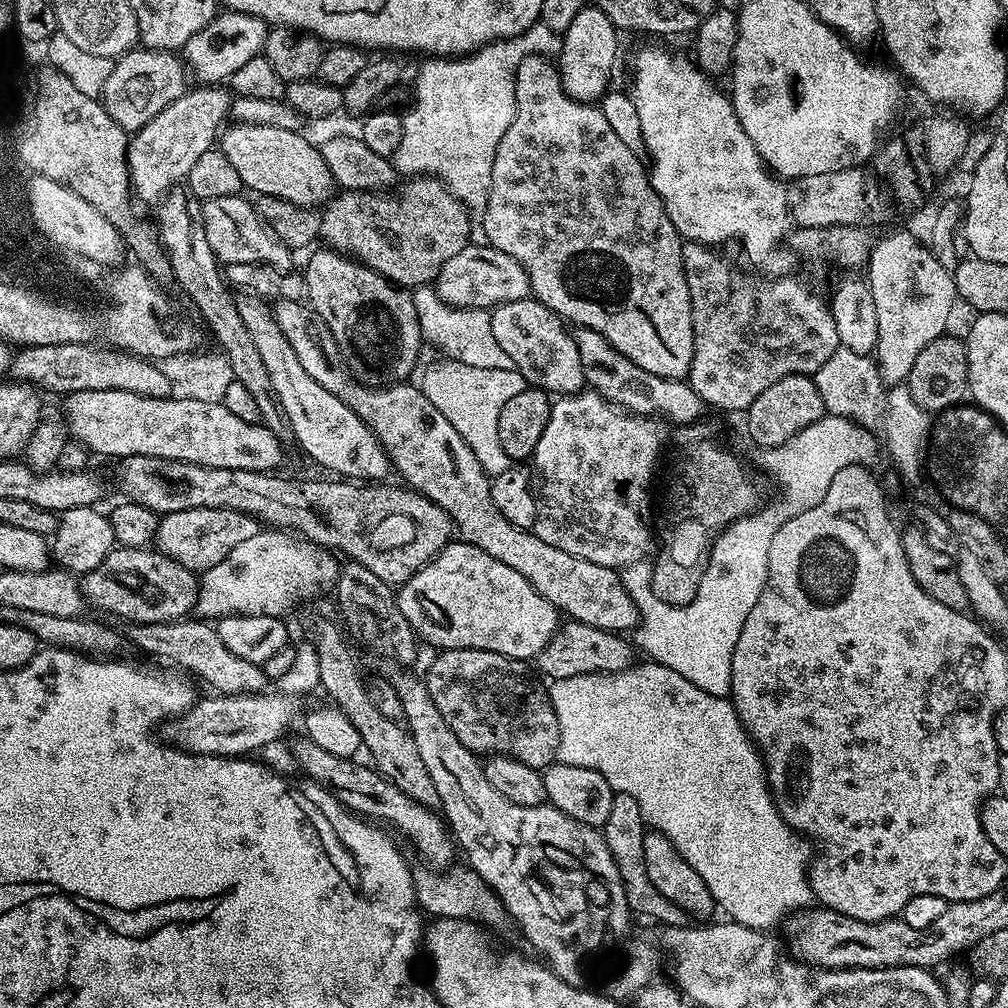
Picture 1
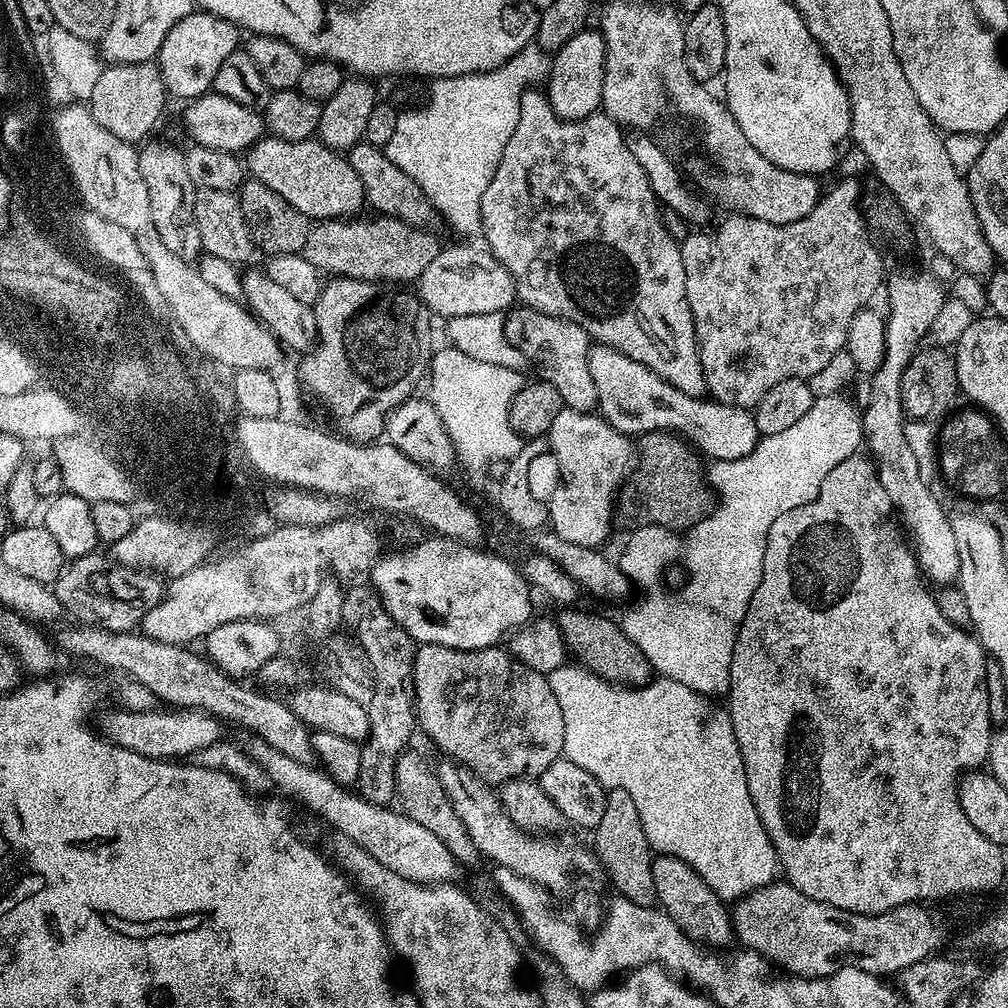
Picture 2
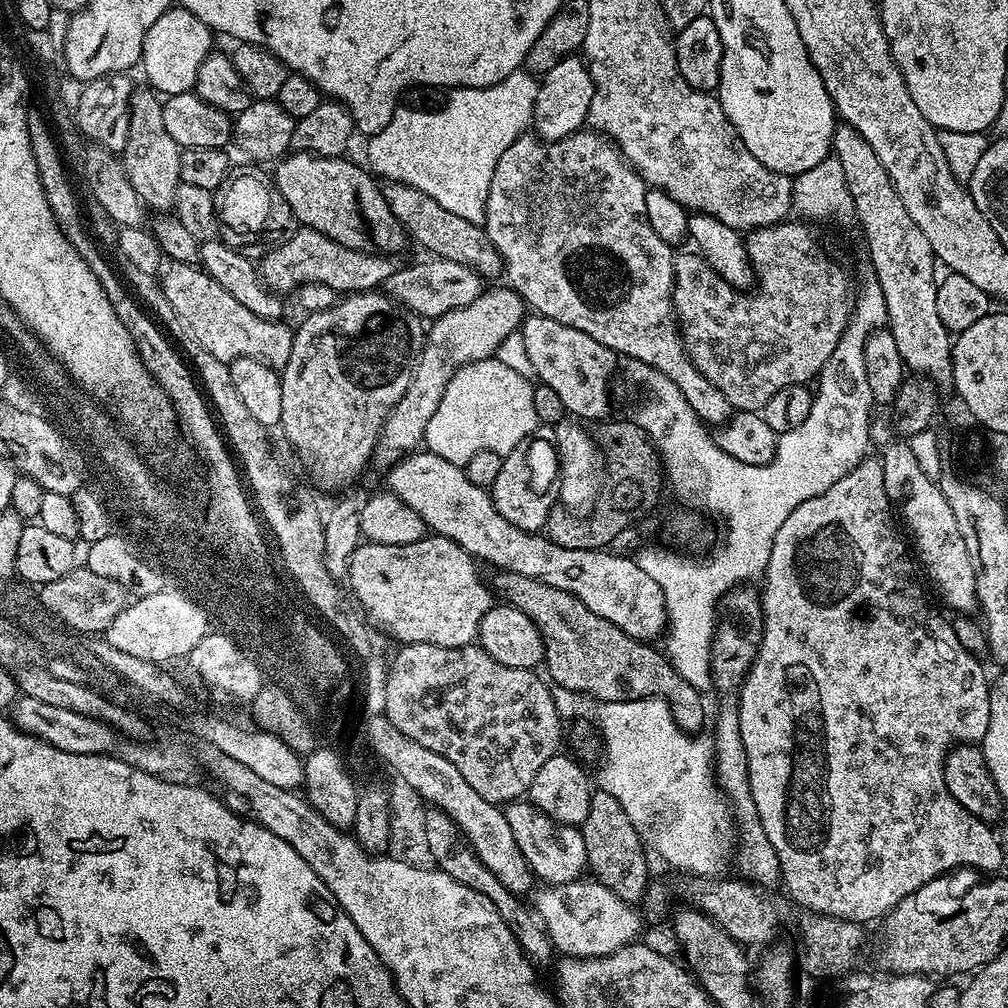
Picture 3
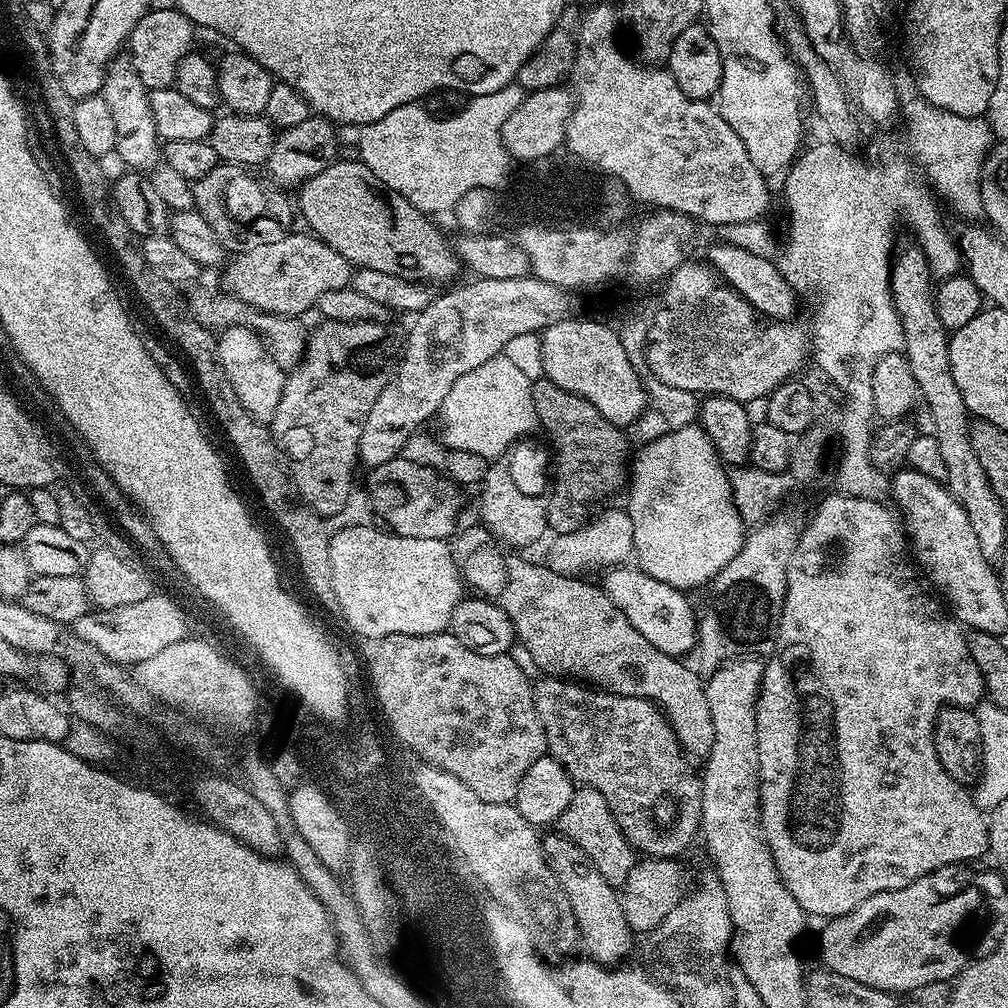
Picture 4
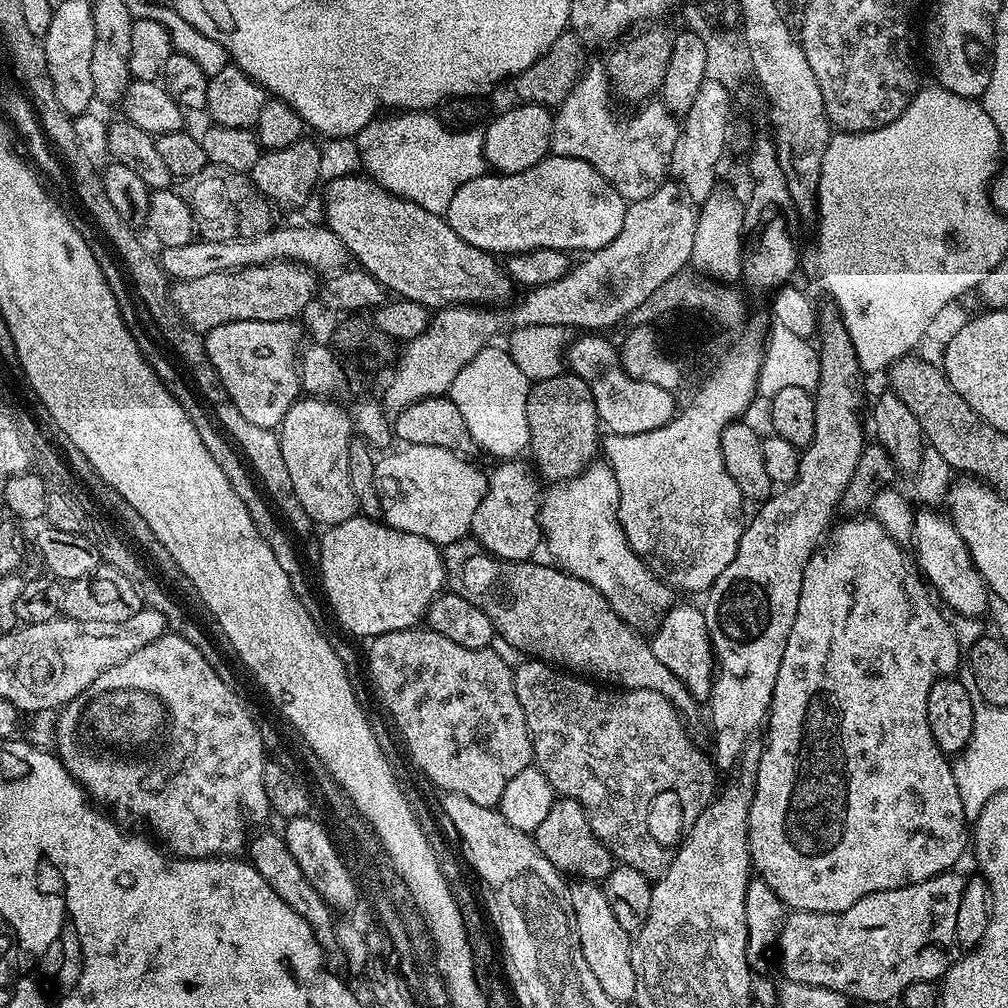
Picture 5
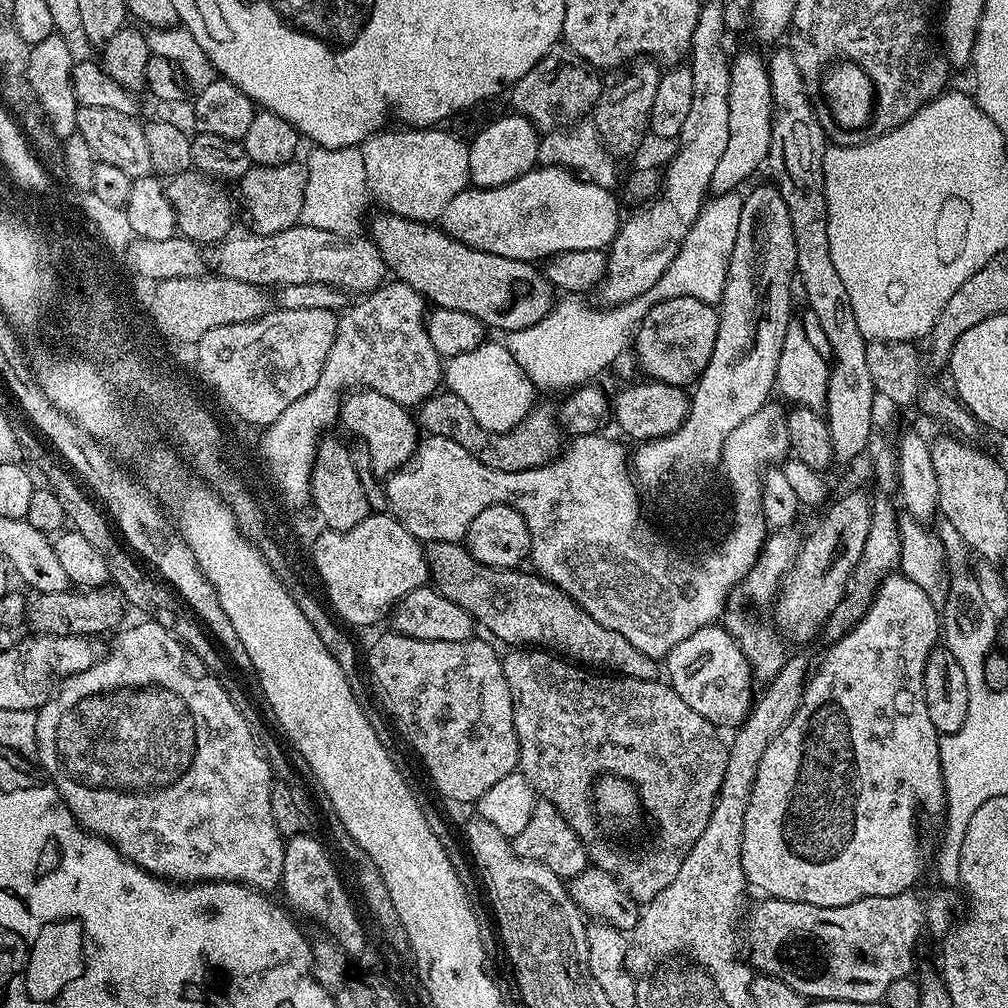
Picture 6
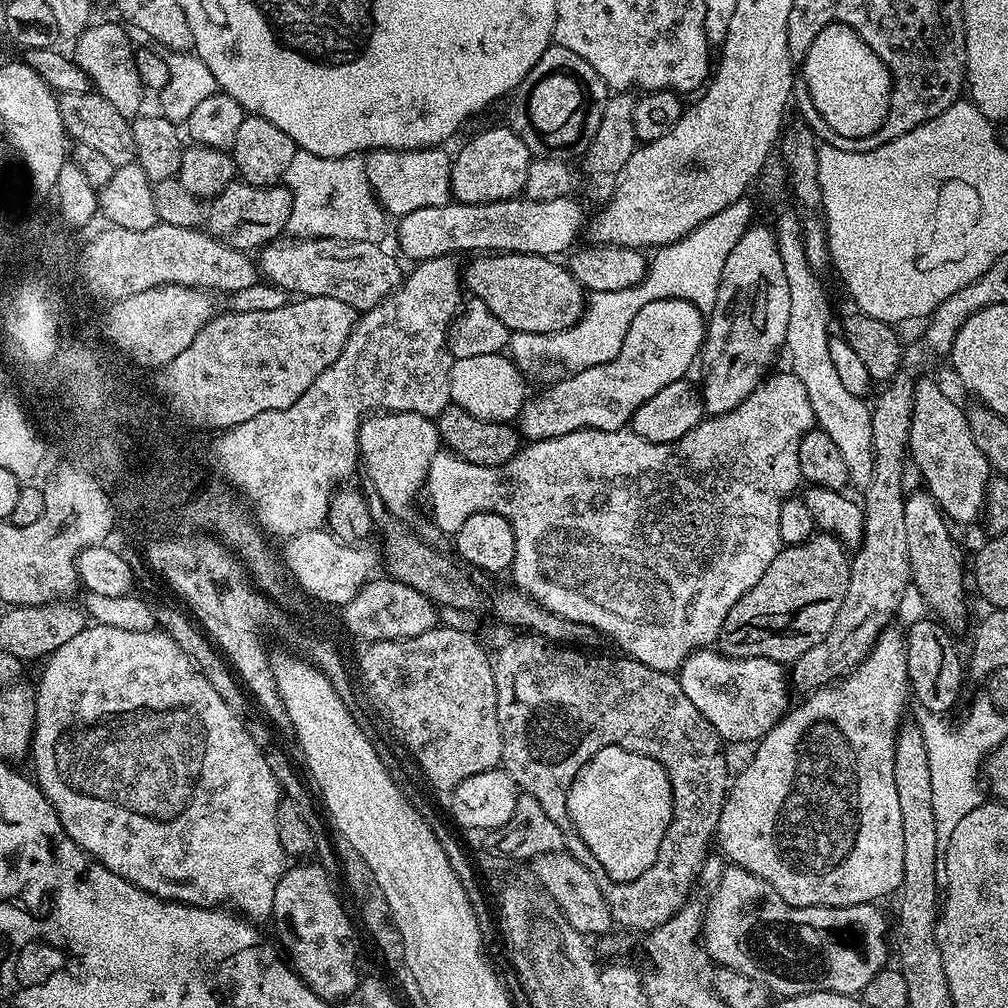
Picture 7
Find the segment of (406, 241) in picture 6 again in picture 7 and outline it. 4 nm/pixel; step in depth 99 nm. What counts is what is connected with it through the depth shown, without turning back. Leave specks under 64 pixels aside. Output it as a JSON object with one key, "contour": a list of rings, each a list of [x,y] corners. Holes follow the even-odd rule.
{"contour":[[[506,252],[503,254],[480,254],[469,260],[472,261],[469,262],[468,268],[466,264],[462,272],[467,291],[469,288],[472,291],[469,293],[473,297],[486,302],[486,306],[490,306],[490,310],[494,310],[494,314],[506,325],[509,333],[550,334],[551,332],[564,331],[583,318],[586,290],[559,259],[532,256],[528,252]]]}

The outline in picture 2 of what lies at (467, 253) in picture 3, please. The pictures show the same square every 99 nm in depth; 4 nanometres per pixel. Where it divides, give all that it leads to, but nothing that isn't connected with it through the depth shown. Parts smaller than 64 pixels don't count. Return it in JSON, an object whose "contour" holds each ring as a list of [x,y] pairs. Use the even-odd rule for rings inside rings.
{"contour":[[[361,142],[354,145],[353,148],[347,149],[346,159],[354,168],[354,174],[358,174],[358,178],[362,178],[362,190],[369,209],[376,208],[372,210],[379,215],[389,216],[415,228],[428,230],[433,227],[432,219],[437,219],[438,216],[436,207],[424,193],[422,186],[418,186],[418,182],[414,182],[414,178],[410,178],[410,175],[400,170],[387,157],[383,147]]]}

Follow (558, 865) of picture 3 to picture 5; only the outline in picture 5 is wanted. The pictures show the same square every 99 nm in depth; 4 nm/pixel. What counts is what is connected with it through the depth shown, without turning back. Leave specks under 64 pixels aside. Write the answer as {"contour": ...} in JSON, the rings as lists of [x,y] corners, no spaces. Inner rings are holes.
{"contour":[[[581,879],[568,889],[570,902],[574,906],[574,918],[578,930],[578,942],[582,946],[582,958],[586,958],[586,966],[598,978],[598,986],[610,994],[612,1000],[631,1001],[636,995],[636,975],[632,965],[633,937],[624,929],[622,922],[608,901],[608,893],[599,883]]]}

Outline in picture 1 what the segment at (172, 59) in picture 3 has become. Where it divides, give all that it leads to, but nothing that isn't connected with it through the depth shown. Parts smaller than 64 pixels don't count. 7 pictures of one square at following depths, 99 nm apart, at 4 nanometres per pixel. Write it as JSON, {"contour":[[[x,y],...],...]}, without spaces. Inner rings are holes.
{"contour":[[[221,11],[210,23],[202,26],[194,38],[190,38],[182,49],[182,59],[204,86],[220,86],[231,81],[234,70],[238,70],[250,58],[261,55],[270,28],[264,21],[245,12]]]}

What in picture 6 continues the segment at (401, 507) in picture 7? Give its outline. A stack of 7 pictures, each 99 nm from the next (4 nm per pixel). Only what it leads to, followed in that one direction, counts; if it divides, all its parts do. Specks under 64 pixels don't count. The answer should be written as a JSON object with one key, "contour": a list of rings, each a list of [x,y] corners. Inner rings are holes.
{"contour":[[[361,387],[359,390],[349,391],[341,399],[339,423],[341,425],[344,423],[362,443],[368,444],[368,460],[372,463],[373,470],[380,475],[380,478],[391,476],[393,472],[397,472],[398,469],[404,467],[416,454],[418,424],[414,419],[413,413],[411,416],[408,412],[411,411],[405,405],[386,398],[386,394],[378,394],[372,388]]]}

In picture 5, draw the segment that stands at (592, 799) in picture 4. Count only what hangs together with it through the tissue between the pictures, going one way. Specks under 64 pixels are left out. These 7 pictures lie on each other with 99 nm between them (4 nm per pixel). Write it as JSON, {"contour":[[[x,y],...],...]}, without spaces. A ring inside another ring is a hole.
{"contour":[[[560,796],[552,804],[550,814],[546,814],[542,826],[534,833],[538,850],[561,874],[573,872],[576,878],[585,878],[593,882],[607,881],[614,867],[612,851],[600,841],[590,828],[590,818],[586,810],[574,798]]]}

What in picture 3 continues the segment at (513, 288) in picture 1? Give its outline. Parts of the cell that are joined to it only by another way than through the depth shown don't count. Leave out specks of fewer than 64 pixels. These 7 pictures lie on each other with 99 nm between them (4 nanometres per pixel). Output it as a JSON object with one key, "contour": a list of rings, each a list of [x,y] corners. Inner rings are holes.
{"contour":[[[424,258],[421,264],[412,264],[409,268],[399,267],[397,272],[383,282],[383,291],[394,297],[399,304],[404,304],[409,310],[415,312],[421,318],[435,318],[450,310],[458,310],[462,306],[470,306],[474,298],[478,298],[480,293],[485,291],[485,281],[474,270],[462,266],[458,262],[449,260],[437,260],[435,258]]]}

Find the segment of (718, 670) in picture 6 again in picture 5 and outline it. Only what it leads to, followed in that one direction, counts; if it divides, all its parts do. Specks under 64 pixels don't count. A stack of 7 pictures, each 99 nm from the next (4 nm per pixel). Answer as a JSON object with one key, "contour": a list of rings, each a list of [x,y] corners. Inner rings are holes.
{"contour":[[[688,604],[682,605],[681,608],[673,606],[668,609],[668,613],[660,621],[654,635],[656,637],[651,637],[650,643],[658,662],[662,662],[662,666],[674,670],[674,674],[678,674],[678,678],[682,678],[682,682],[697,701],[707,701],[712,694],[712,682],[717,667],[703,611],[699,607],[691,608]]]}

